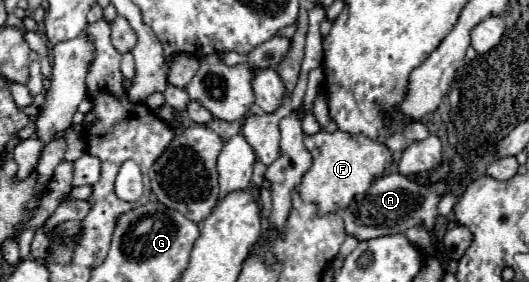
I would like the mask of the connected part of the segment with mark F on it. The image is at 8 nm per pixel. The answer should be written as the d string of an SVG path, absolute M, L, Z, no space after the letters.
M340 130L334 134L318 132L314 136L304 136L304 144L314 162L312 168L304 174L298 192L304 202L318 206L320 216L346 208L356 194L364 194L372 180L382 176L384 170L392 164L392 152L380 140L370 140L360 134L346 134Z

